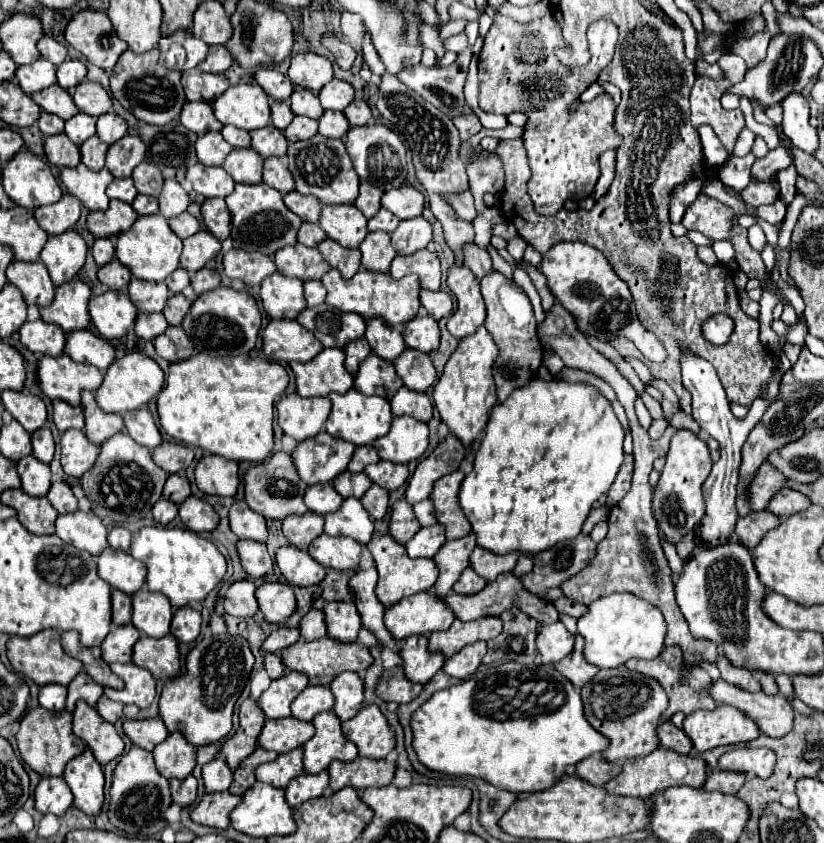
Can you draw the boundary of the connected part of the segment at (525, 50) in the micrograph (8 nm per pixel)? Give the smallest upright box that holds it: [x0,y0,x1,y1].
[478,16,622,216]

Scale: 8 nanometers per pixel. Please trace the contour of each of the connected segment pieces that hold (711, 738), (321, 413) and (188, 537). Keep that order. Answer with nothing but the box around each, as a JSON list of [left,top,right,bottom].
[[682,706,760,752],[276,394,330,442],[130,528,226,608]]

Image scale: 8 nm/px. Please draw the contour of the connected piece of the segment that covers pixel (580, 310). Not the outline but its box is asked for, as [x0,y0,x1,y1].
[540,242,666,364]

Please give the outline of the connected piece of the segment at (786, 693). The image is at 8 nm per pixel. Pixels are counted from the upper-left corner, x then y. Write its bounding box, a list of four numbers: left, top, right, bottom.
[776,674,794,702]

